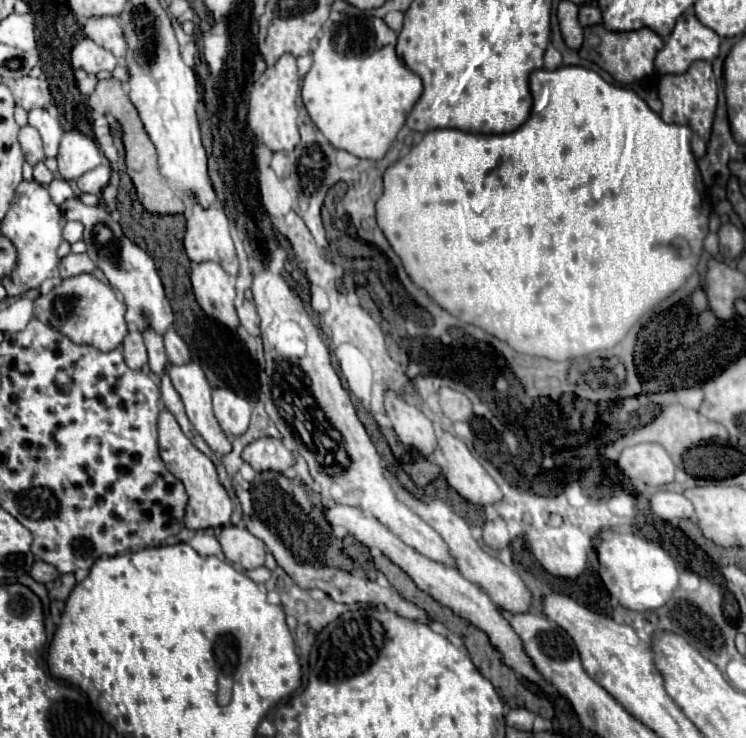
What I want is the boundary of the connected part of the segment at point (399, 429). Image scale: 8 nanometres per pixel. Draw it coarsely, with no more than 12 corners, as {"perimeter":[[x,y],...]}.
{"perimeter":[[387,389],[385,411],[399,441],[431,457],[433,423]]}

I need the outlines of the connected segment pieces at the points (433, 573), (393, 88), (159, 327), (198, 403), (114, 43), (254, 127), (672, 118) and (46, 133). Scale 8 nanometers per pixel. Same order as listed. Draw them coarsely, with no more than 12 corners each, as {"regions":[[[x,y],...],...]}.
{"regions":[[[357,507],[325,511],[331,525],[379,549],[419,589],[485,631],[505,663],[537,685],[497,605],[455,567],[405,545]],[[345,9],[303,103],[337,149],[383,159],[423,83],[397,33]],[[71,197],[87,255],[123,295],[127,323],[165,335],[173,311],[155,263],[103,207]],[[195,361],[171,365],[195,431],[217,455],[231,453],[231,439],[211,407],[211,385]],[[117,17],[87,19],[87,37],[117,59],[127,41]],[[293,55],[253,83],[247,125],[261,145],[299,143]],[[711,63],[659,79],[661,119],[689,125],[705,155],[717,83]],[[47,109],[29,111],[29,123],[41,133],[45,157],[55,157],[61,125]]]}

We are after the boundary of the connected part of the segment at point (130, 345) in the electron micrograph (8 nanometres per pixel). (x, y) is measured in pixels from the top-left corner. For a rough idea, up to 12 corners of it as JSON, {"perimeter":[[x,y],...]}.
{"perimeter":[[131,331],[123,341],[125,363],[131,369],[147,365],[143,335]]}

